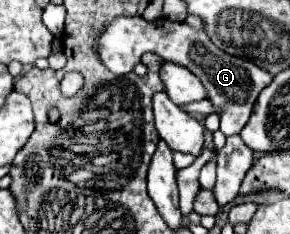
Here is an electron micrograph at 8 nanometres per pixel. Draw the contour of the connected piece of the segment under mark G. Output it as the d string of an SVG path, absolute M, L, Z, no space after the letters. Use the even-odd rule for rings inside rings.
M119 16L105 28L97 48L99 48L101 62L117 76L133 72L133 68L141 62L141 56L147 52L153 52L163 60L189 68L209 92L207 100L215 106L215 112L221 118L219 130L225 136L233 136L241 132L241 128L247 124L251 116L251 110L259 92L265 86L269 86L273 80L269 72L257 68L255 64L249 64L249 60L221 52L203 30L197 32L187 22L171 22L167 18L147 22L141 16ZM187 50L189 50L189 56L187 56Z

